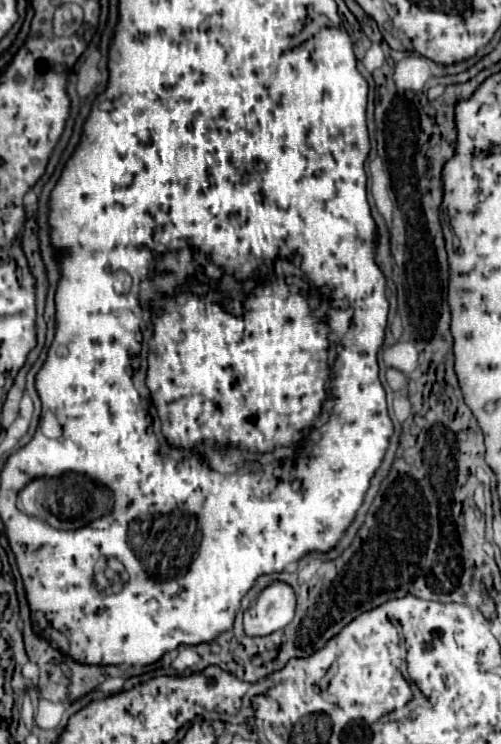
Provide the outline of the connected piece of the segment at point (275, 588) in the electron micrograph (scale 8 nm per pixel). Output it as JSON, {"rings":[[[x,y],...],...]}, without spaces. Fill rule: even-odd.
{"rings":[[[273,581],[243,613],[245,633],[251,637],[261,637],[285,627],[293,619],[295,605],[297,595],[293,587],[283,581]]]}

